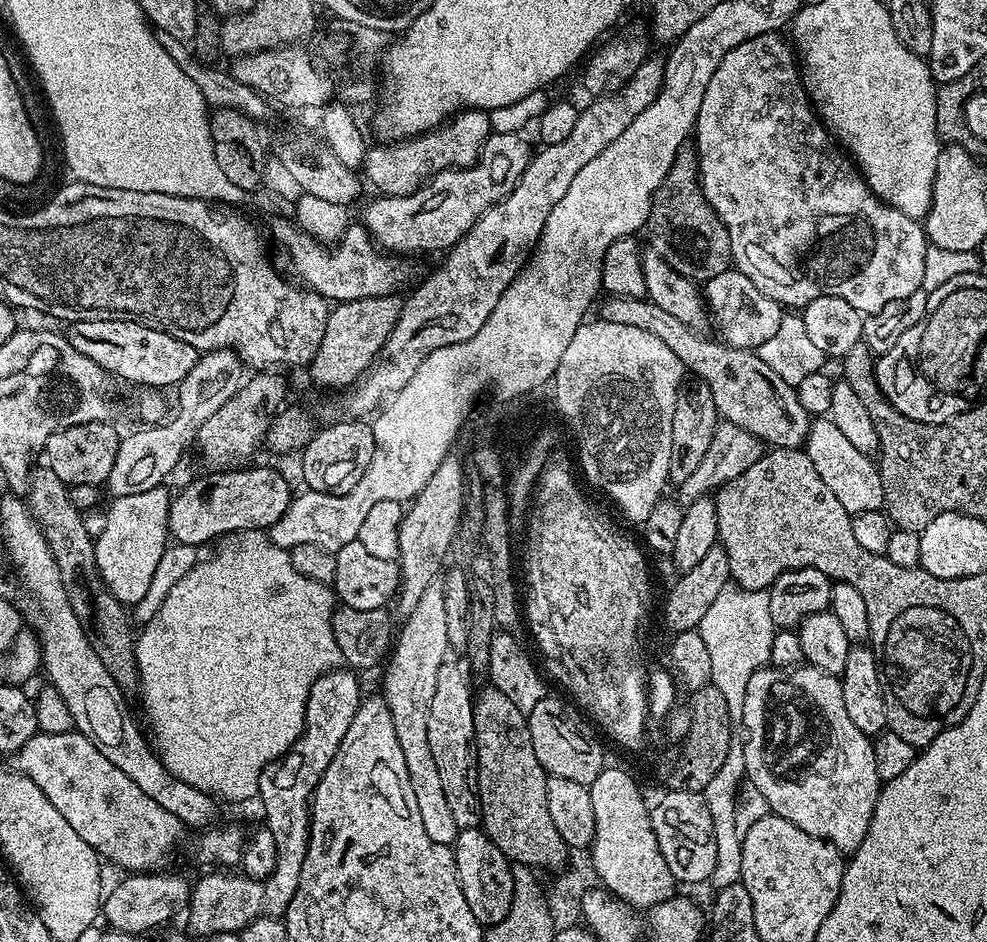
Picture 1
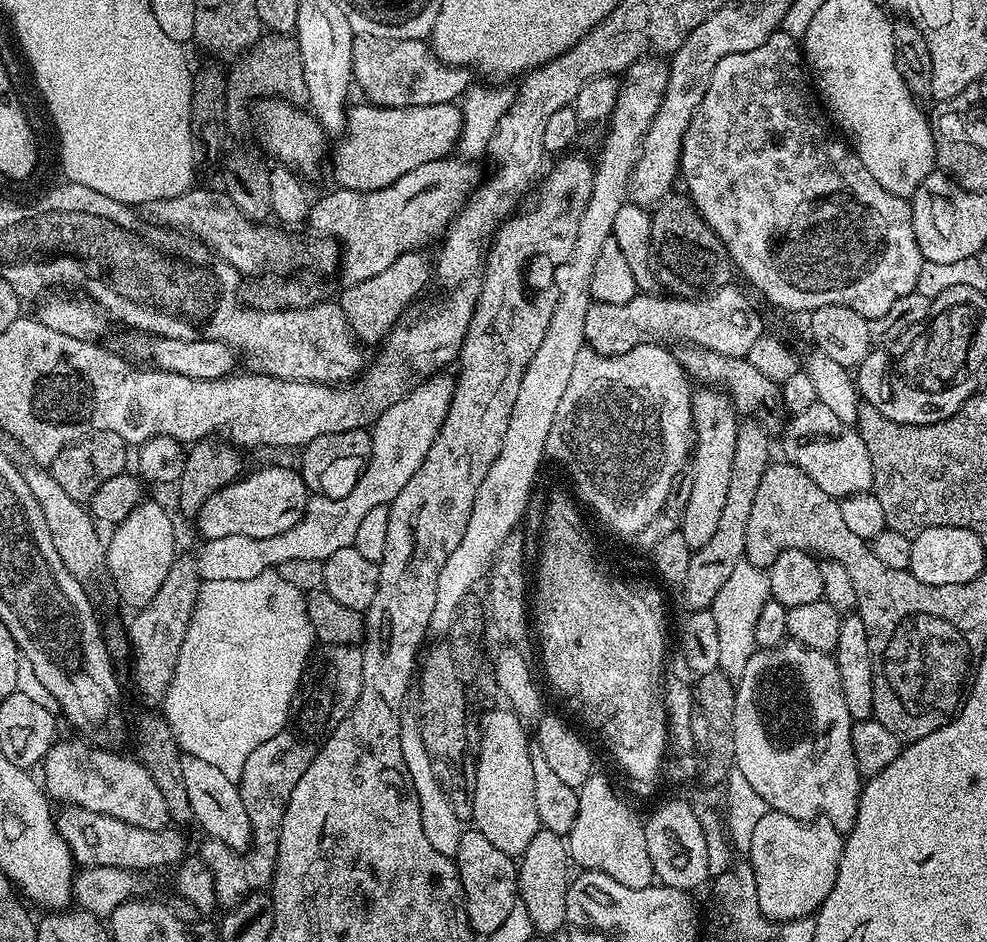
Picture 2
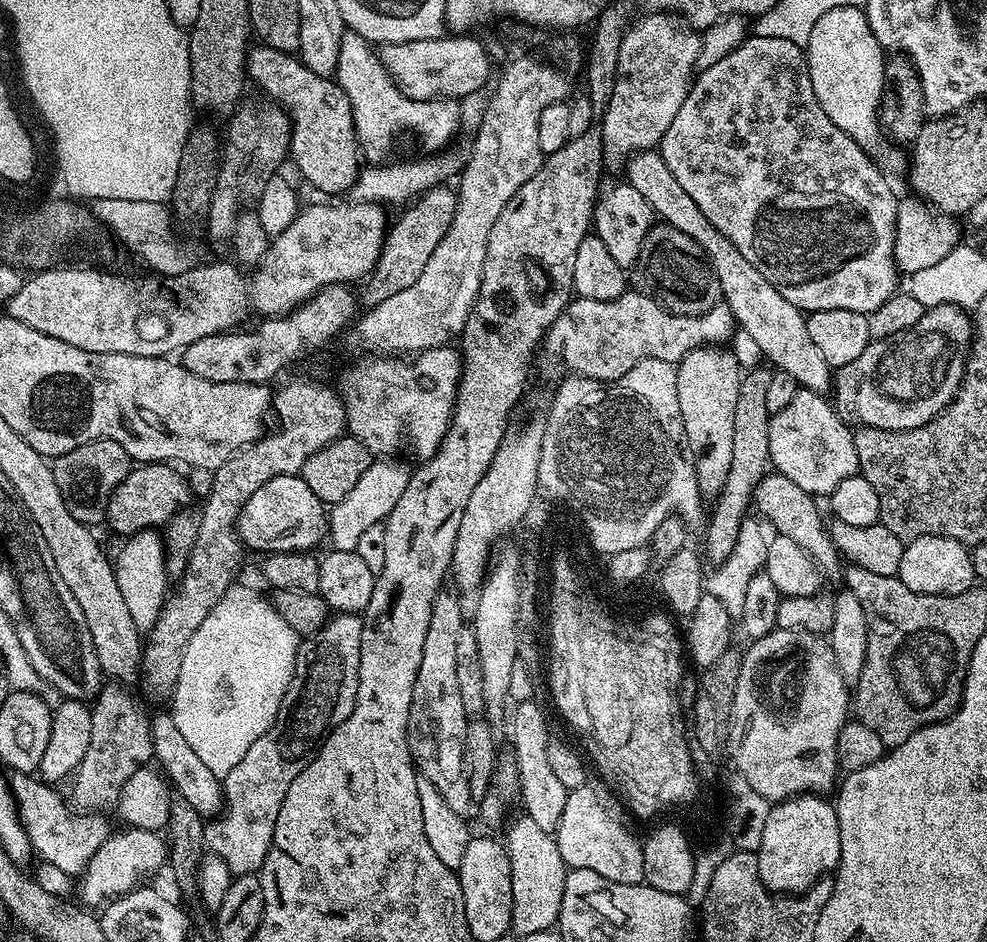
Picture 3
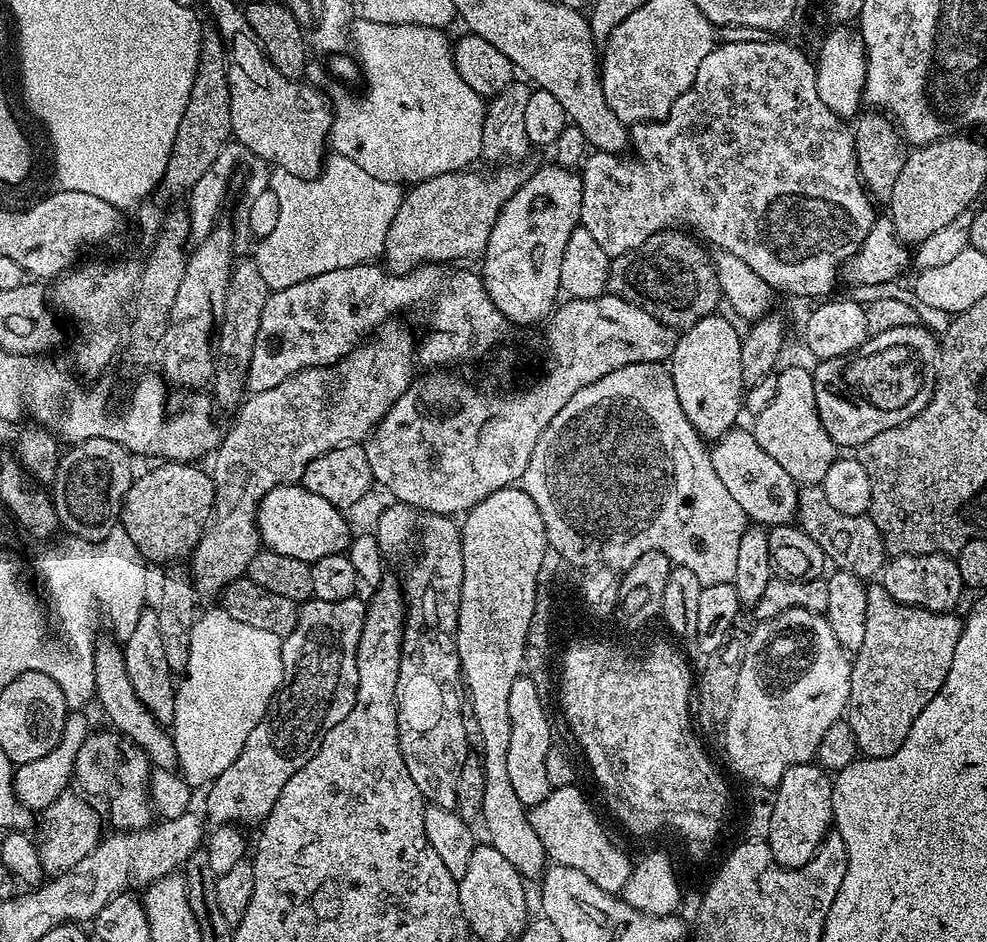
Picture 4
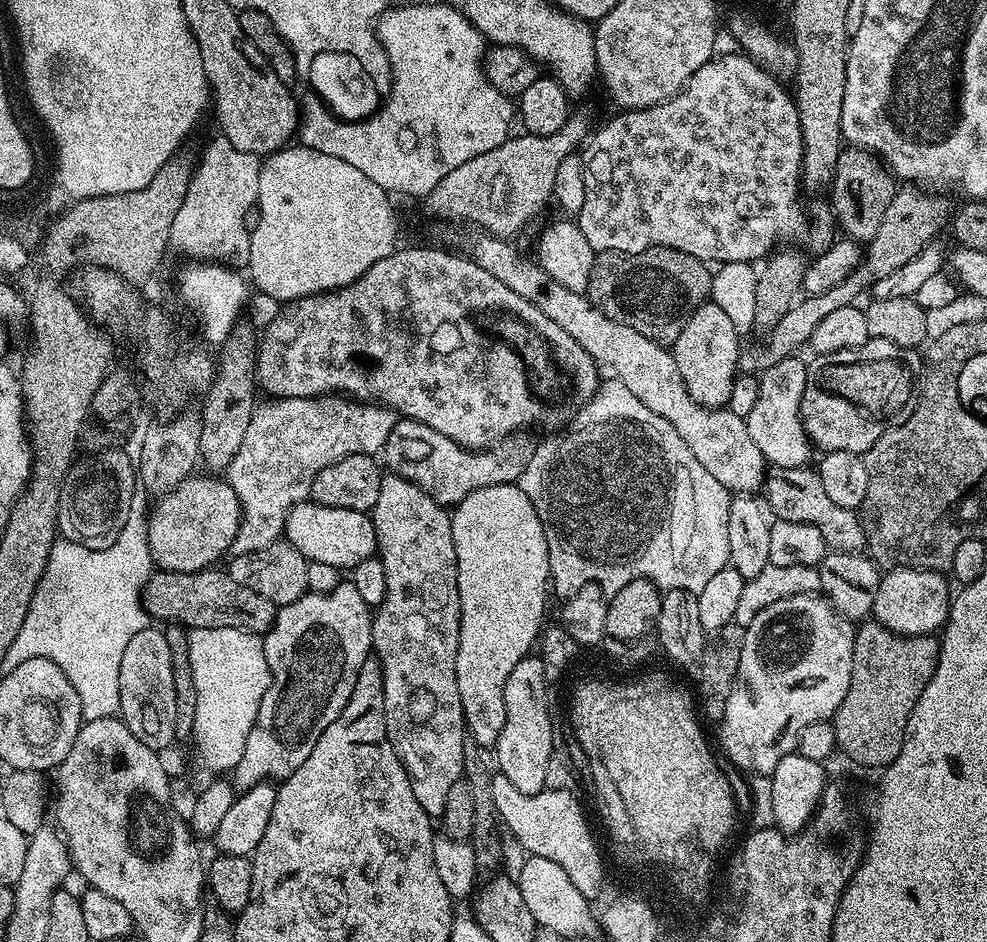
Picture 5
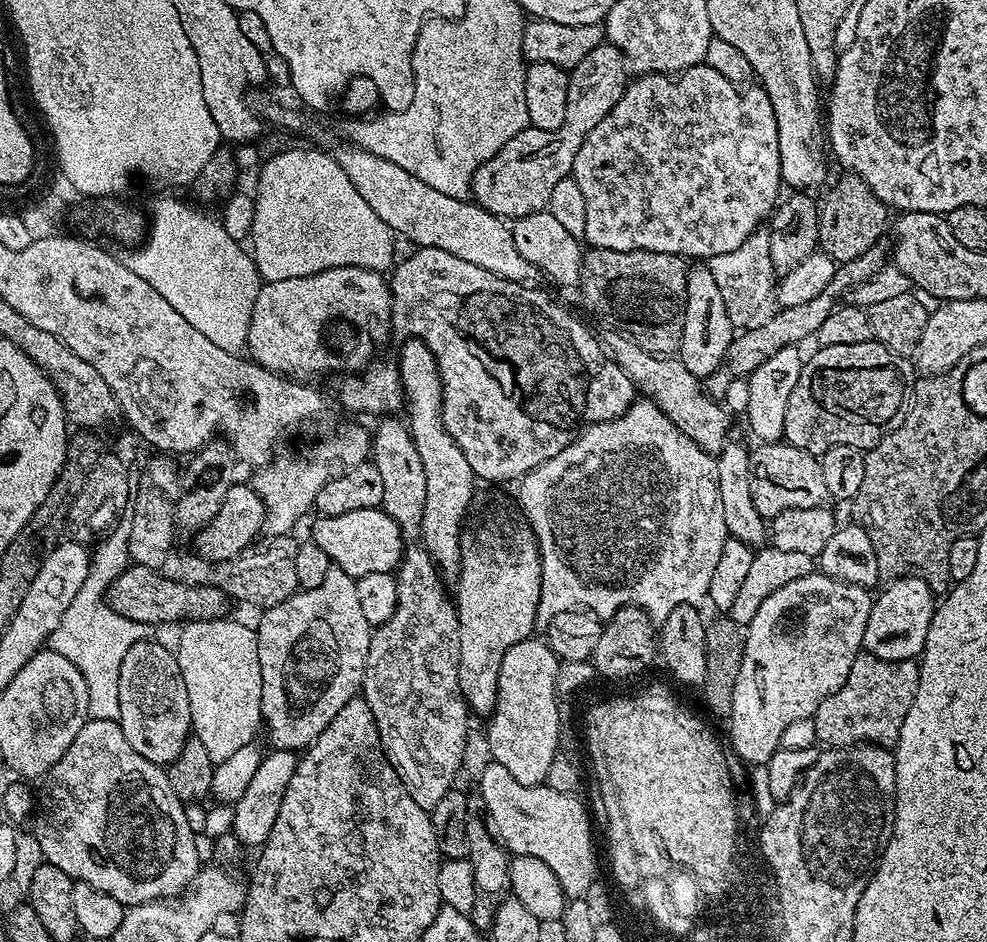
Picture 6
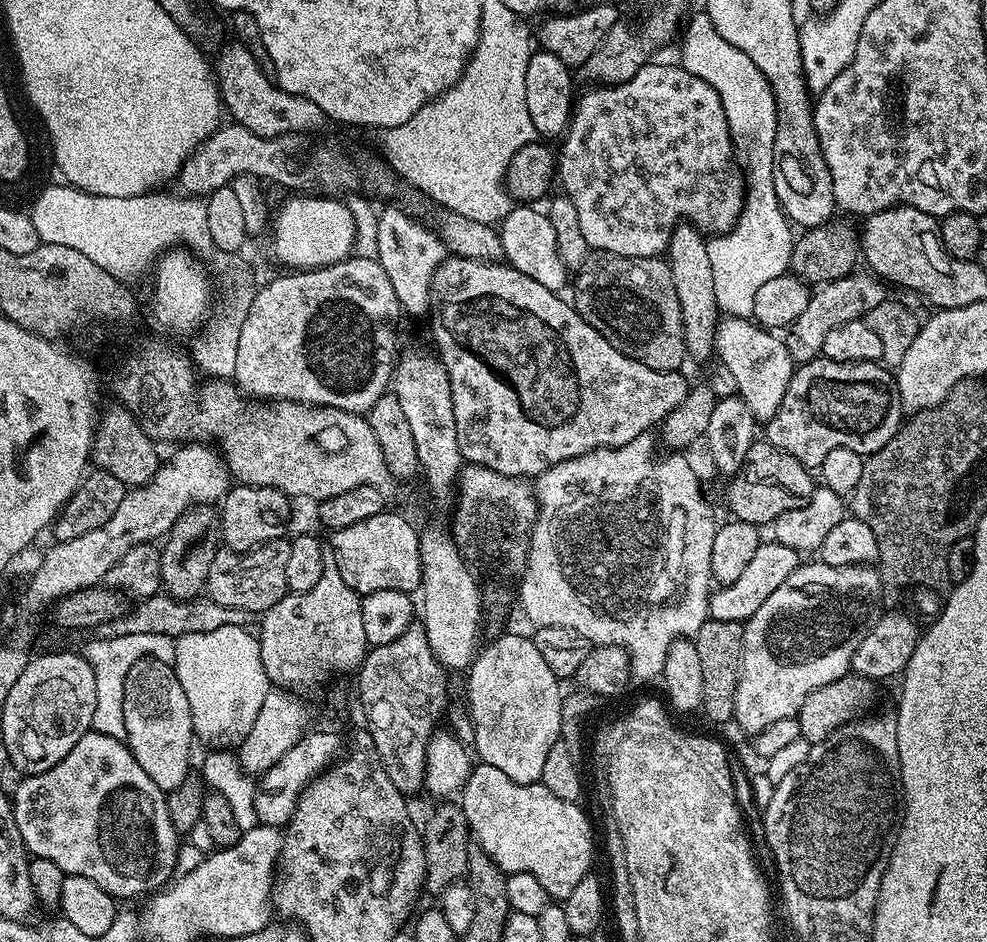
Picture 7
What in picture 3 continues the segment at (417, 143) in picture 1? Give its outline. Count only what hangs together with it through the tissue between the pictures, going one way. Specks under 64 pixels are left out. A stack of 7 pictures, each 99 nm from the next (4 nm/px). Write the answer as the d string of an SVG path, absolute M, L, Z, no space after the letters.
M257 43L249 47L246 76L261 88L269 101L287 111L292 120L290 160L320 192L344 192L353 187L362 168L356 143L352 107L335 79L314 74L303 60Z

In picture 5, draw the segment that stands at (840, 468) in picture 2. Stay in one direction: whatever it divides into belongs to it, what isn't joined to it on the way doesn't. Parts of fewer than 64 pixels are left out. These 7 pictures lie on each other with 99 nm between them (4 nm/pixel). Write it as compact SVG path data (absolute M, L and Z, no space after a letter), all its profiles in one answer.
M793 354L782 358L782 362L770 366L762 373L759 377L757 401L747 417L750 438L754 438L758 450L762 450L765 461L778 468L803 468L811 461L808 459L814 453L814 445L809 440L800 417L808 364L798 357L799 355Z

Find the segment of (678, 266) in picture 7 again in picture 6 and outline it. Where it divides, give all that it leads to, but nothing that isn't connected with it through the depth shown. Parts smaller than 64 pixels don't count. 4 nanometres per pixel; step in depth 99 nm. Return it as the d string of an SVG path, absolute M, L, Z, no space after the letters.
M707 266L689 267L688 301L682 326L679 360L684 363L686 370L690 370L690 374L697 378L707 378L710 373L718 371L720 363L726 359L733 335L734 329L726 312L726 305L710 270Z

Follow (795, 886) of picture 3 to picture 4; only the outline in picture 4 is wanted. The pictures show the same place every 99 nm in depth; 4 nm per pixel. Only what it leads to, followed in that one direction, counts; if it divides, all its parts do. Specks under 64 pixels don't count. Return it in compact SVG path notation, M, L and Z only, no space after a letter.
M795 764L782 774L776 785L773 818L767 837L768 849L783 868L801 868L819 850L832 823L833 777L819 764Z

